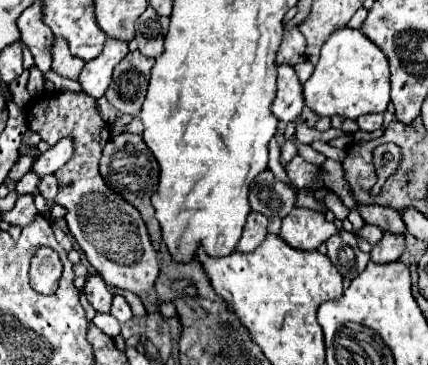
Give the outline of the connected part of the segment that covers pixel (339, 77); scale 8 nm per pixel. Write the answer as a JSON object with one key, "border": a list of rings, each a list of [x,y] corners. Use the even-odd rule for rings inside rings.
{"border":[[[344,27],[334,31],[322,47],[312,77],[304,83],[304,103],[318,117],[340,115],[358,119],[366,113],[384,113],[390,103],[390,71],[386,57],[360,33],[360,29]]]}

